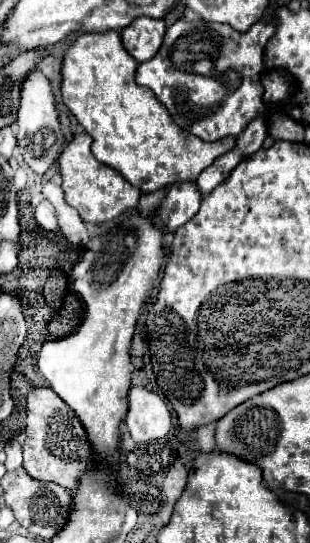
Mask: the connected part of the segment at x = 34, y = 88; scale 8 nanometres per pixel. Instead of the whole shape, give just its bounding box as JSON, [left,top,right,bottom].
[17,69,63,135]

